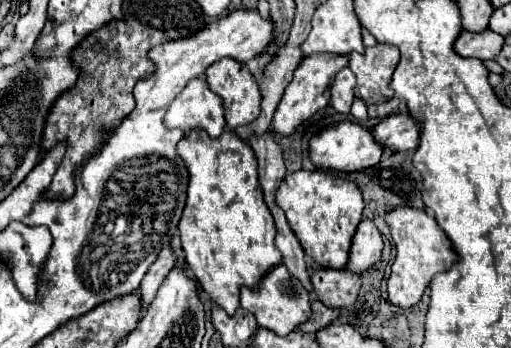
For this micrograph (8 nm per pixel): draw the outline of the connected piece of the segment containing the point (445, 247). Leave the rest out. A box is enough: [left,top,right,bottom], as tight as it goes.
[386,205,456,309]

